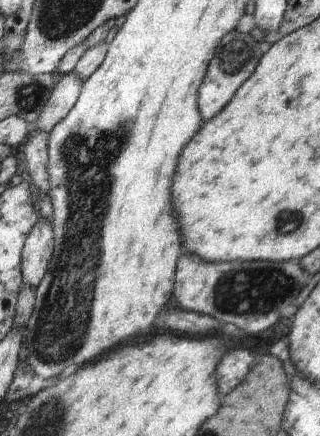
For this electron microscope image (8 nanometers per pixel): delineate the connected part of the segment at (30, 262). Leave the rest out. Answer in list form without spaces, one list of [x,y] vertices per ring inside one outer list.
[[[40,217],[31,228],[22,250],[22,286],[36,288],[47,274],[54,249],[53,223]]]

